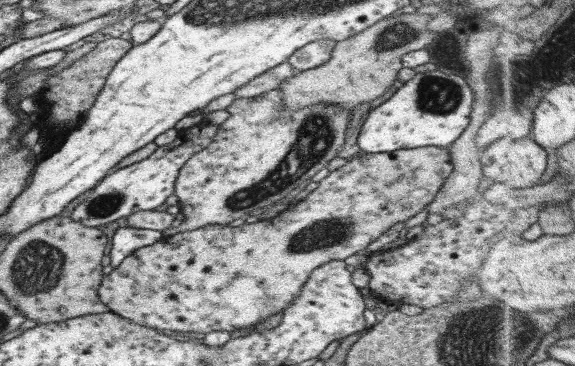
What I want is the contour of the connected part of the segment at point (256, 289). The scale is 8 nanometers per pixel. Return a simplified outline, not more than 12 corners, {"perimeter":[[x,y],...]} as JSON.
{"perimeter":[[445,147],[349,158],[276,216],[101,278],[154,330],[251,329],[431,202]]}

